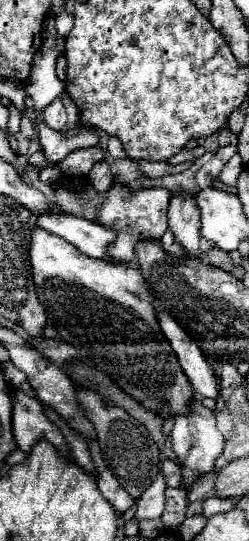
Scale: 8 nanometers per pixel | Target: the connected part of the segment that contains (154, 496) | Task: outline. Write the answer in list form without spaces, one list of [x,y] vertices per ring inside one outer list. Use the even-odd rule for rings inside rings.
[[[159,469],[159,477],[153,481],[153,485],[137,501],[137,511],[133,515],[135,521],[161,517],[161,513],[165,509],[165,489],[167,489],[167,483],[165,483],[165,477]]]

